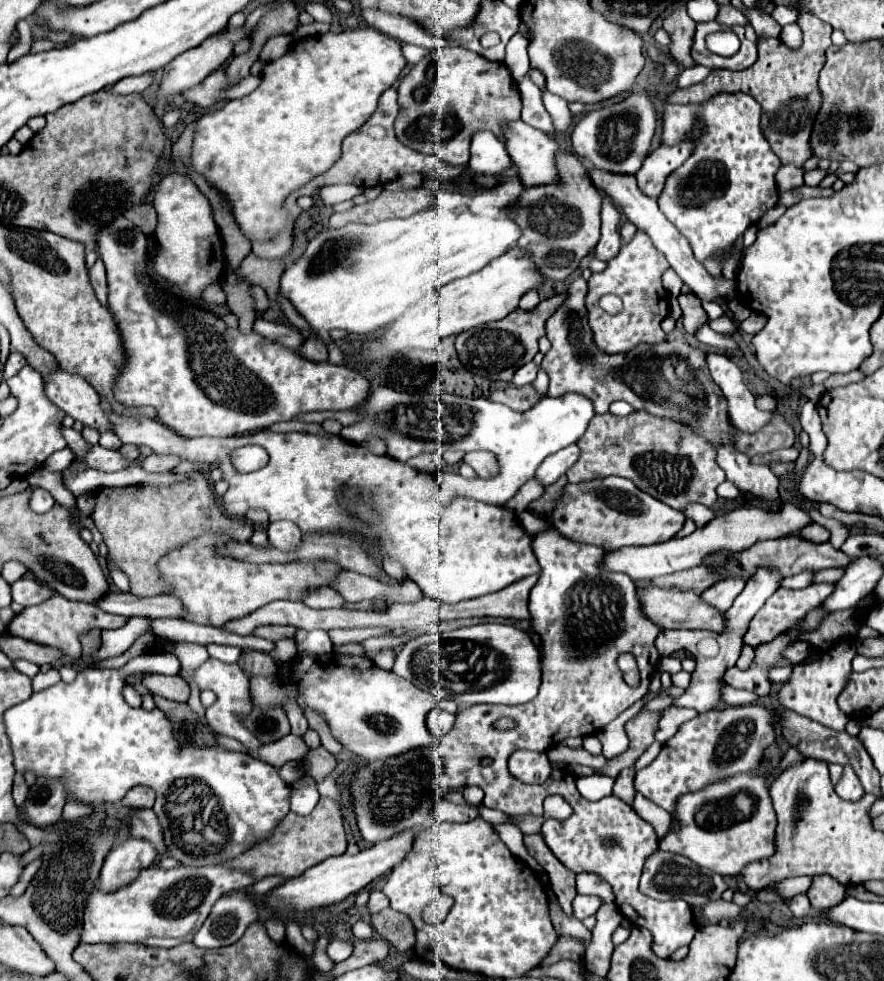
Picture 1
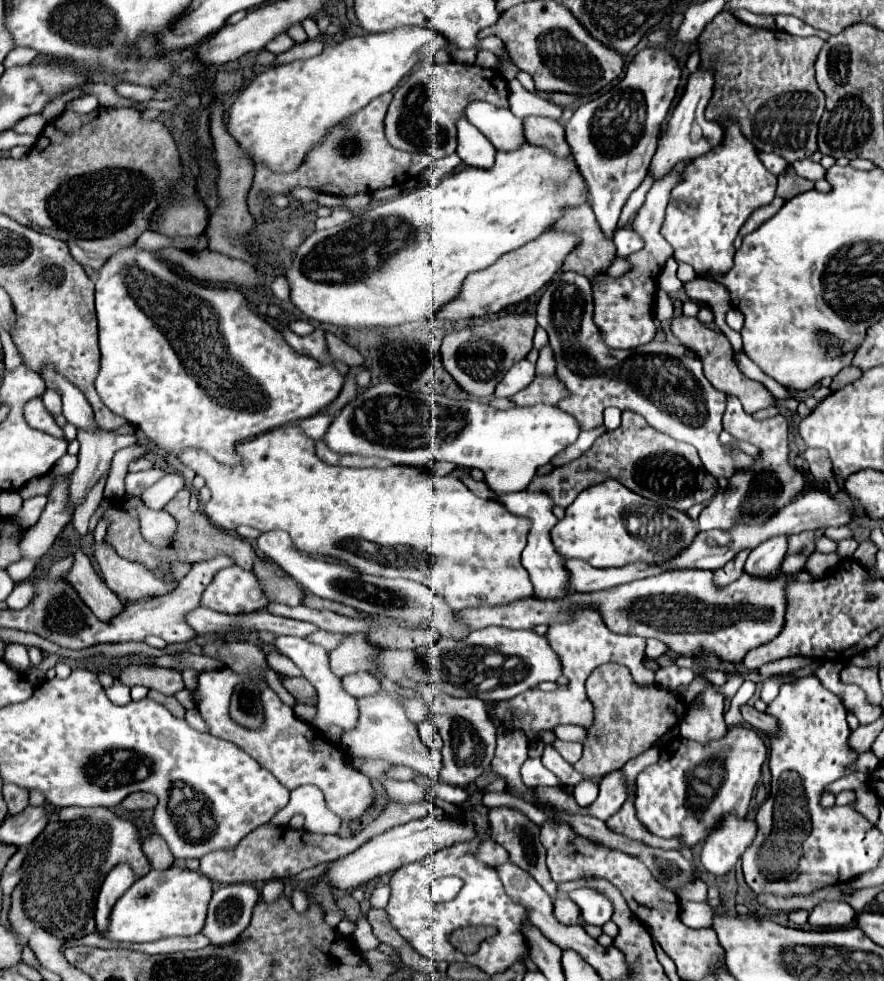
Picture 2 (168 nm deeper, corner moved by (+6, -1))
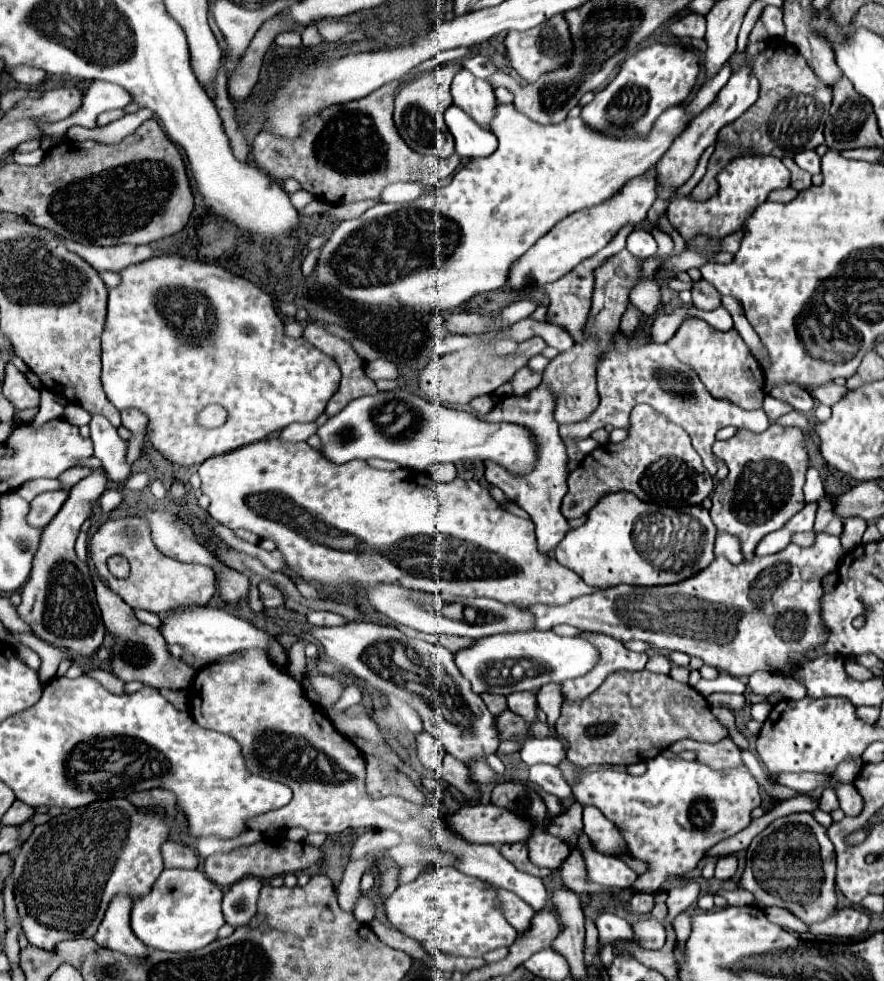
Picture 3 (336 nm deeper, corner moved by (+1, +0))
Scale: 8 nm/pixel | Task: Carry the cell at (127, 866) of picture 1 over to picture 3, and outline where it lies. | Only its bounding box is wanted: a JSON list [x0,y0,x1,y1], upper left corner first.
[93,895,149,957]

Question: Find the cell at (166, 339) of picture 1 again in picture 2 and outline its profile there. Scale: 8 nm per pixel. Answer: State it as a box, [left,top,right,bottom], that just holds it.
[96,244,344,464]

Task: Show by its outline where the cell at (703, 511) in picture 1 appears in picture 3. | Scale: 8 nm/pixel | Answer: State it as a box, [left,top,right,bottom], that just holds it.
[711,425,809,559]

